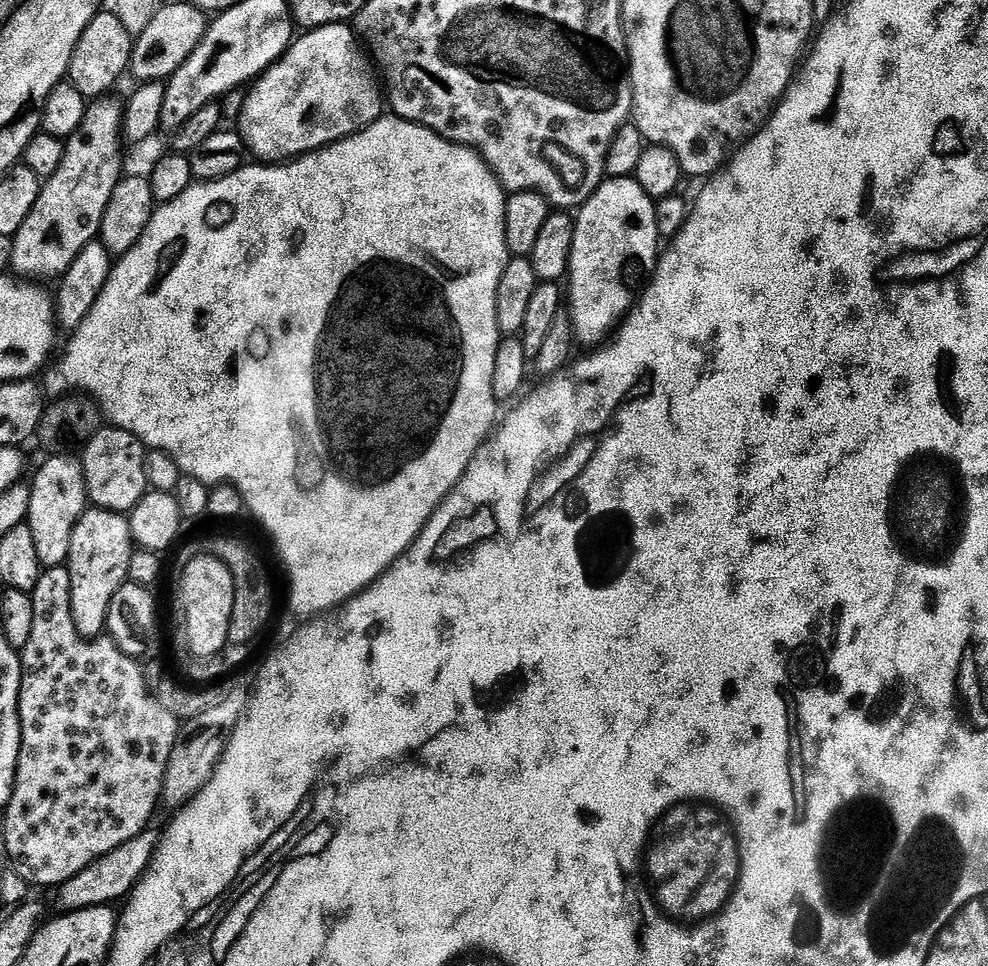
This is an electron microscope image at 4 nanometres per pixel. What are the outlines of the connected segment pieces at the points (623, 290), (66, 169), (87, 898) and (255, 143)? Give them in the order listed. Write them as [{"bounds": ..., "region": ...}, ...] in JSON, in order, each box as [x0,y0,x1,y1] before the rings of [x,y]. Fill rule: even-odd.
[{"bounds":[570,178,662,346],"region":[[[635,178],[605,179],[594,195],[582,205],[579,212],[580,217],[577,215],[574,220],[576,237],[572,243],[570,261],[572,312],[576,315],[574,332],[577,337],[580,335],[582,343],[596,346],[632,311],[638,299],[638,293],[656,271],[662,255],[662,244],[660,248],[662,237],[656,217],[656,204],[652,197],[646,194],[646,190],[642,190],[642,186]]]},{"bounds":[12,103,121,277],"region":[[[89,103],[88,113],[92,116],[90,130],[80,128],[72,136],[67,137],[64,146],[64,162],[58,174],[54,174],[43,185],[40,198],[36,203],[30,218],[22,226],[22,230],[14,237],[16,249],[12,252],[12,264],[29,272],[29,277],[56,276],[63,277],[71,265],[78,258],[88,244],[92,243],[101,235],[104,226],[102,208],[106,207],[106,200],[112,200],[110,190],[116,190],[114,182],[121,182],[118,175],[118,160],[116,160],[116,142],[114,136],[106,136],[102,132],[100,144],[96,142],[98,130],[94,128],[100,122],[94,122],[96,108]],[[84,132],[90,132],[86,136],[92,136],[90,150],[86,152],[86,142],[90,138],[84,138]],[[104,156],[104,160],[100,160]],[[86,168],[98,168],[94,170],[96,176],[84,176]]]},{"bounds":[59,834,158,913],"region":[[[151,834],[135,836],[130,842],[123,844],[110,854],[103,856],[96,864],[91,864],[82,874],[70,878],[65,884],[59,885],[60,904],[65,913],[86,910],[94,906],[115,905],[115,900],[123,901],[140,883],[148,871],[158,847],[157,837]]]},{"bounds":[238,24,386,166],"region":[[[348,24],[314,28],[299,40],[300,37],[251,85],[252,93],[249,91],[245,95],[243,111],[238,117],[238,131],[247,151],[253,152],[260,159],[257,161],[267,162],[272,166],[315,154],[321,148],[355,137],[357,132],[363,132],[377,123],[383,117],[380,115],[384,108],[386,112],[386,96],[374,71],[373,61],[366,55],[357,33]]]}]

